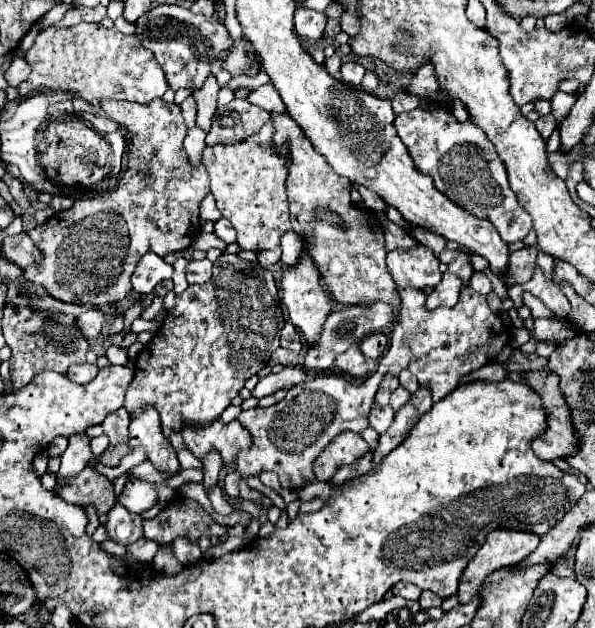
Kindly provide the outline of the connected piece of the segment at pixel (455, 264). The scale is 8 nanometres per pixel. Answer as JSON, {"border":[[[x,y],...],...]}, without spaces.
{"border":[[[462,250],[460,256],[456,256],[450,264],[448,264],[448,270],[450,272],[456,272],[456,276],[460,276],[464,280],[464,286],[468,286],[468,278],[470,274],[474,274],[474,268],[470,264],[470,258],[468,258],[468,252]]]}

